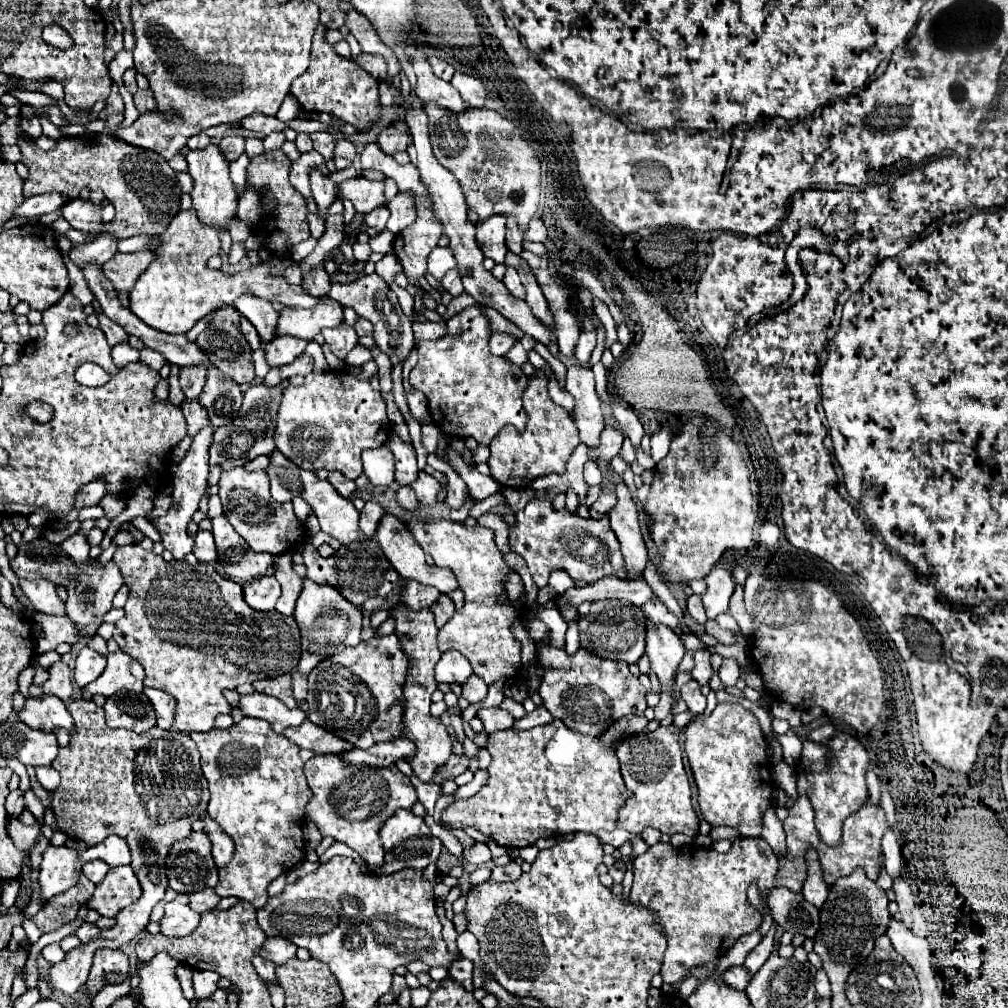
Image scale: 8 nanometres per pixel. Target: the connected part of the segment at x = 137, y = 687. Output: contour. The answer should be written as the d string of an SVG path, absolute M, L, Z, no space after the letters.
M117 650L107 654L107 666L103 674L85 686L91 694L103 694L103 696L113 696L121 690L131 690L131 692L141 692L143 690L143 666L127 656L127 652Z

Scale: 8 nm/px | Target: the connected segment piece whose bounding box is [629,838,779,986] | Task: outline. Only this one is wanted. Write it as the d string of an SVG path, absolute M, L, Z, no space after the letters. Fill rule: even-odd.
M763 838L735 840L727 854L719 854L715 850L707 850L701 846L687 846L675 852L671 844L659 842L651 846L645 854L637 856L633 860L635 880L631 886L629 900L653 910L661 918L661 924L665 928L665 938L667 938L665 962L661 966L663 982L671 986L683 982L693 968L715 962L729 948L733 948L733 944L741 936L757 930L761 924L761 914L747 902L747 888L753 880L757 880L761 892L767 892L767 888L771 890L775 886L777 870L779 870L777 856L775 852L771 852L771 848L767 848L767 842Z

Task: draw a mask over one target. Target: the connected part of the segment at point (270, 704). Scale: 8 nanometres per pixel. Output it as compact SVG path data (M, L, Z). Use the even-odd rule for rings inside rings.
M259 692L241 696L237 708L243 712L243 716L267 720L277 734L281 734L289 726L299 726L305 720L305 714L301 708L289 710L281 700Z

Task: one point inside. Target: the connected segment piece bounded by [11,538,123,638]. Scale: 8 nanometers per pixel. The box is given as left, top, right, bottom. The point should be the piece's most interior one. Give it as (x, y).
(90, 587)

